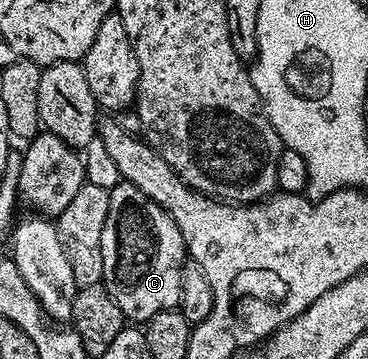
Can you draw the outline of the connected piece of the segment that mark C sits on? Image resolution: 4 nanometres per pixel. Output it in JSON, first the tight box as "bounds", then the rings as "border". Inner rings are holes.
{"bounds":[103,183,187,322],"border":[[[120,183],[109,189],[107,222],[103,226],[103,286],[115,298],[126,321],[144,322],[168,308],[176,309],[181,302],[181,268],[187,262],[187,249],[179,226],[139,186]]]}

